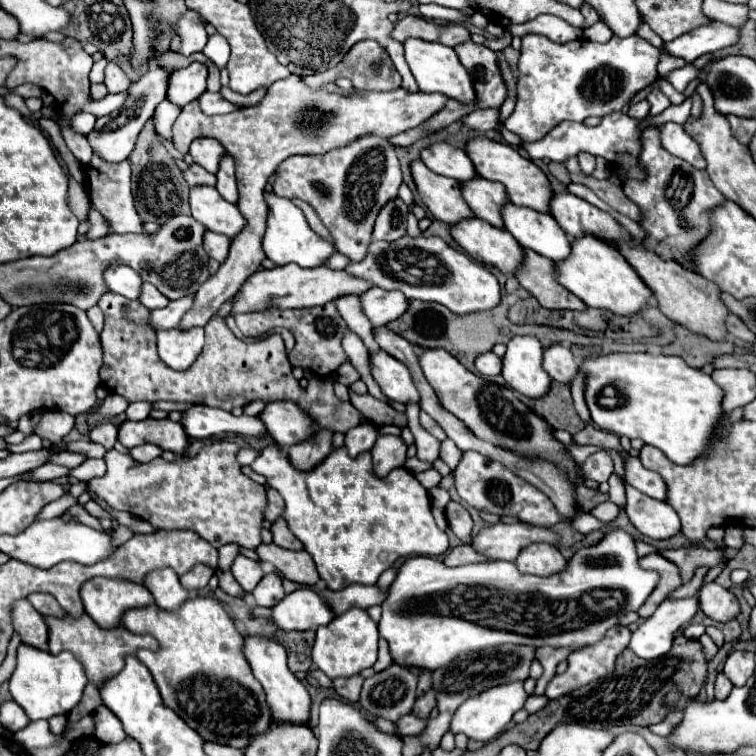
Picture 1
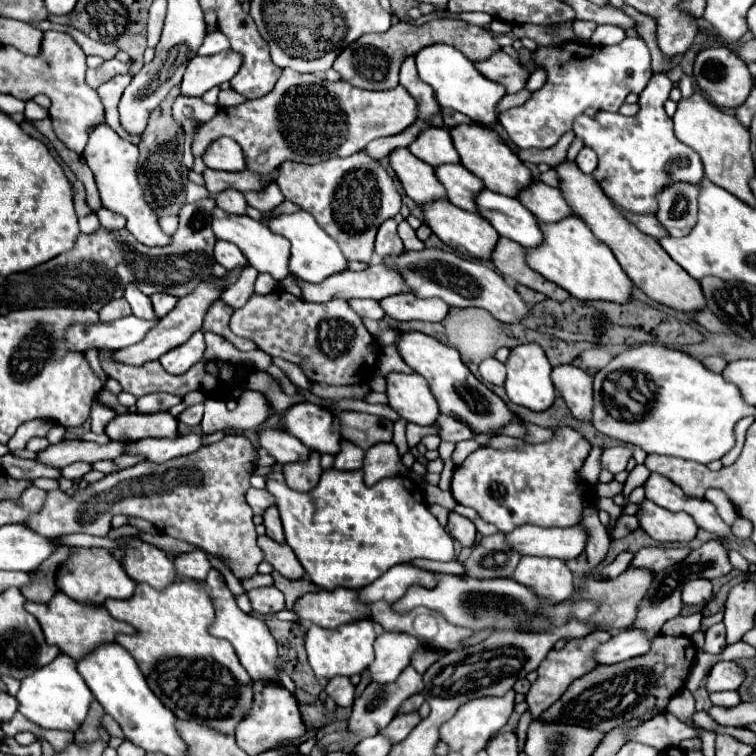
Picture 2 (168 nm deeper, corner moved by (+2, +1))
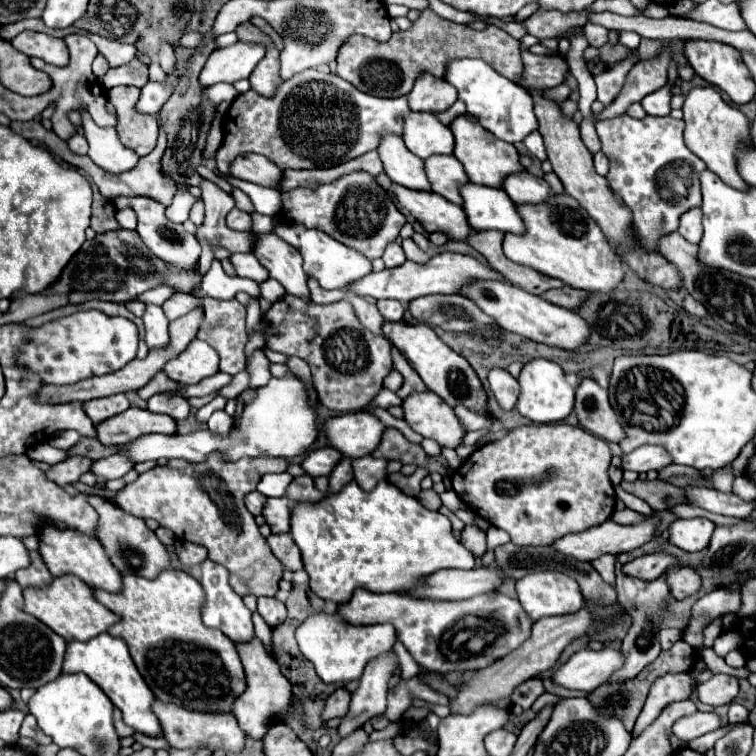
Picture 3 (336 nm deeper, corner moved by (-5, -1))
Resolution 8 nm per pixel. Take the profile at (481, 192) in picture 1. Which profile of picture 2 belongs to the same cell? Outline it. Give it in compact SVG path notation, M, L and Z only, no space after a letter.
M440 165L436 167L436 177L446 187L448 201L464 211L478 213L476 195L484 191L484 183L472 175L462 165Z

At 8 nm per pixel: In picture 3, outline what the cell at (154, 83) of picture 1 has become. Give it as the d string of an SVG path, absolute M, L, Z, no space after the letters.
M171 77L171 83L169 83L169 85L161 85L161 83L149 81L149 83L141 89L141 97L139 97L139 103L137 103L139 111L157 115L159 109L165 105L165 101L171 97L175 83L177 83L175 77Z

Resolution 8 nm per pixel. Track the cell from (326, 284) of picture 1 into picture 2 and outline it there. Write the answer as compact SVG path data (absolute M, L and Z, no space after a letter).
M368 265L364 271L340 271L334 273L332 277L320 281L320 283L308 283L298 279L296 281L300 291L302 291L302 299L304 301L312 301L312 303L326 303L332 299L352 299L352 297L368 297L368 299L384 299L388 295L396 295L402 291L408 291L408 287L404 285L402 277L394 271L388 269L386 265Z

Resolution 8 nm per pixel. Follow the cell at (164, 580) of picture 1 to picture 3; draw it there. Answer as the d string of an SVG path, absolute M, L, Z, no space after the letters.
M91 493L91 497L87 499L91 503L91 507L99 513L99 523L95 527L95 535L97 539L103 543L103 549L107 553L107 557L111 559L111 563L121 571L121 573L135 573L147 579L153 579L161 569L169 567L169 553L165 549L165 545L157 539L157 535L145 525L143 519L125 513L123 509L119 509L117 505L109 503L107 499L103 499L97 493Z

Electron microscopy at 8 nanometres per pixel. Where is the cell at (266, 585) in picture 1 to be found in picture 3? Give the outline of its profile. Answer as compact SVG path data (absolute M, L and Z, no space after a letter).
M259 597L257 599L257 613L265 619L265 623L273 629L277 625L281 625L287 617L287 609L281 601L277 601L275 597Z

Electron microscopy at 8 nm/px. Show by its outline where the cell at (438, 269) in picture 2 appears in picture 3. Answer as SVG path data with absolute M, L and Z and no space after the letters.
M503 281L471 283L471 287L467 287L467 291L461 291L461 295L475 299L475 303L479 303L479 307L483 311L487 311L487 315L491 315L505 331L517 333L517 335L537 341L537 343L545 343L549 347L573 351L573 349L583 347L591 333L587 321L577 311L553 305L553 303L545 301L543 297L527 293L511 283L503 283Z

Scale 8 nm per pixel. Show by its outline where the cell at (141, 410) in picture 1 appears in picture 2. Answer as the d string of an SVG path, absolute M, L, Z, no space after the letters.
M150 393L138 399L136 407L140 413L156 413L156 411L168 411L172 405L178 405L182 399L170 393Z

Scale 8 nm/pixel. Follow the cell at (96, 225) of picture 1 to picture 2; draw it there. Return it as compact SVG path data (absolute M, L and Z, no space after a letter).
M100 209L98 213L98 219L100 219L100 225L106 229L106 231L114 231L114 229L122 229L124 227L124 219L116 213L110 213L108 209Z

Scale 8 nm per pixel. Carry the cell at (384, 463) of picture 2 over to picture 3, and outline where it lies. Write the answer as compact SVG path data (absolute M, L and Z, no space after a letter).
M371 455L353 459L353 479L363 491L371 491L381 479L385 479L385 459L375 459Z

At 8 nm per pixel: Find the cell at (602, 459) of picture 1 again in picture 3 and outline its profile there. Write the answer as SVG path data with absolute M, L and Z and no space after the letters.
M643 445L623 457L623 469L631 469L637 473L661 471L671 463L673 463L671 455L663 447L653 447L653 445Z

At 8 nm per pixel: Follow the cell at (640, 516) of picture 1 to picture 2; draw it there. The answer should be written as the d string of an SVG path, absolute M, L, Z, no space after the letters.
M648 499L638 505L636 517L640 521L640 527L652 539L662 543L688 543L696 537L698 531L698 525L692 521L692 517L688 517L688 513L668 511L664 507L658 507L656 503L650 503Z

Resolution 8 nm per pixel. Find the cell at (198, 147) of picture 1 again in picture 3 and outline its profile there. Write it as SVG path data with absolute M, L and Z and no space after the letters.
M243 155L231 165L231 177L279 189L283 171L263 155Z

